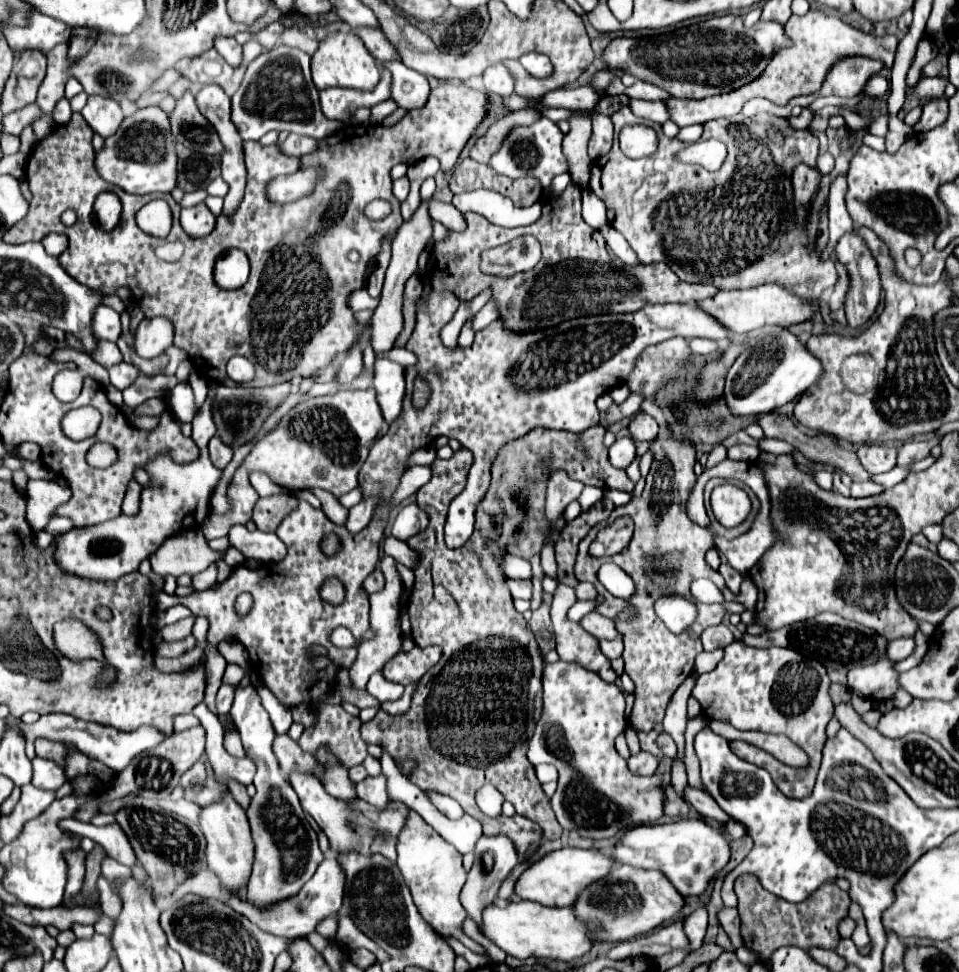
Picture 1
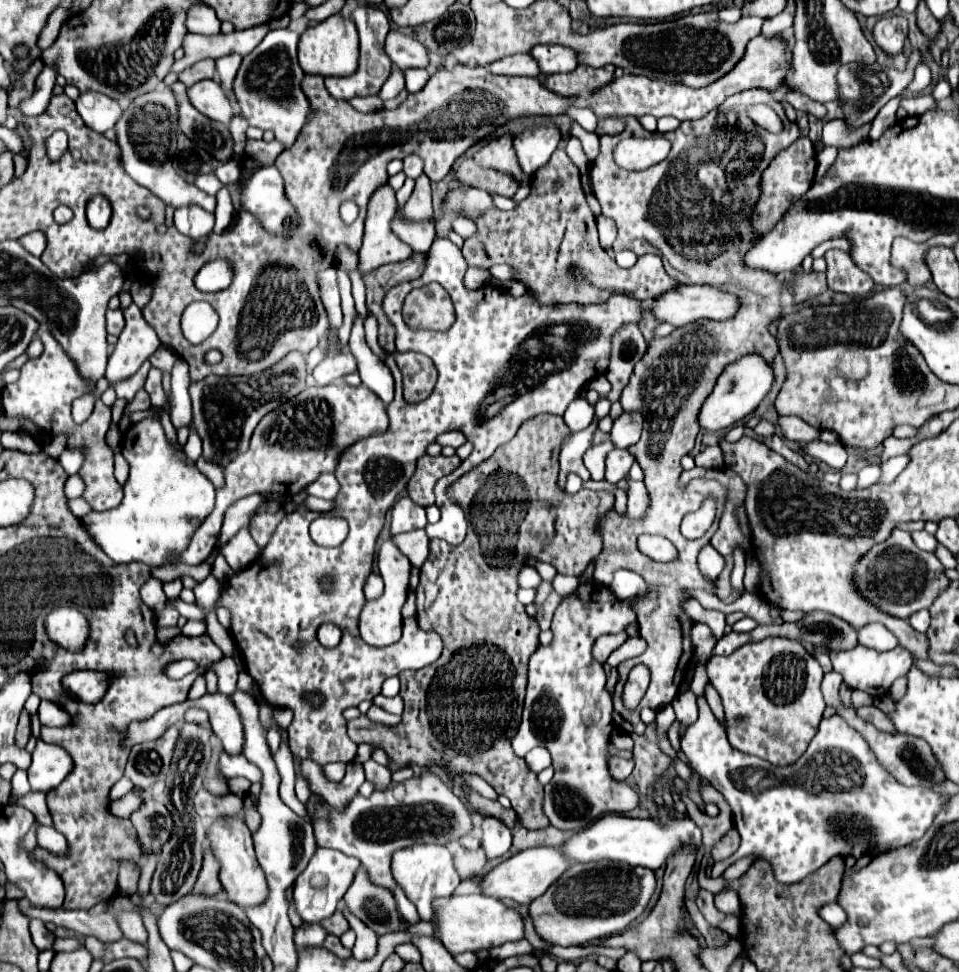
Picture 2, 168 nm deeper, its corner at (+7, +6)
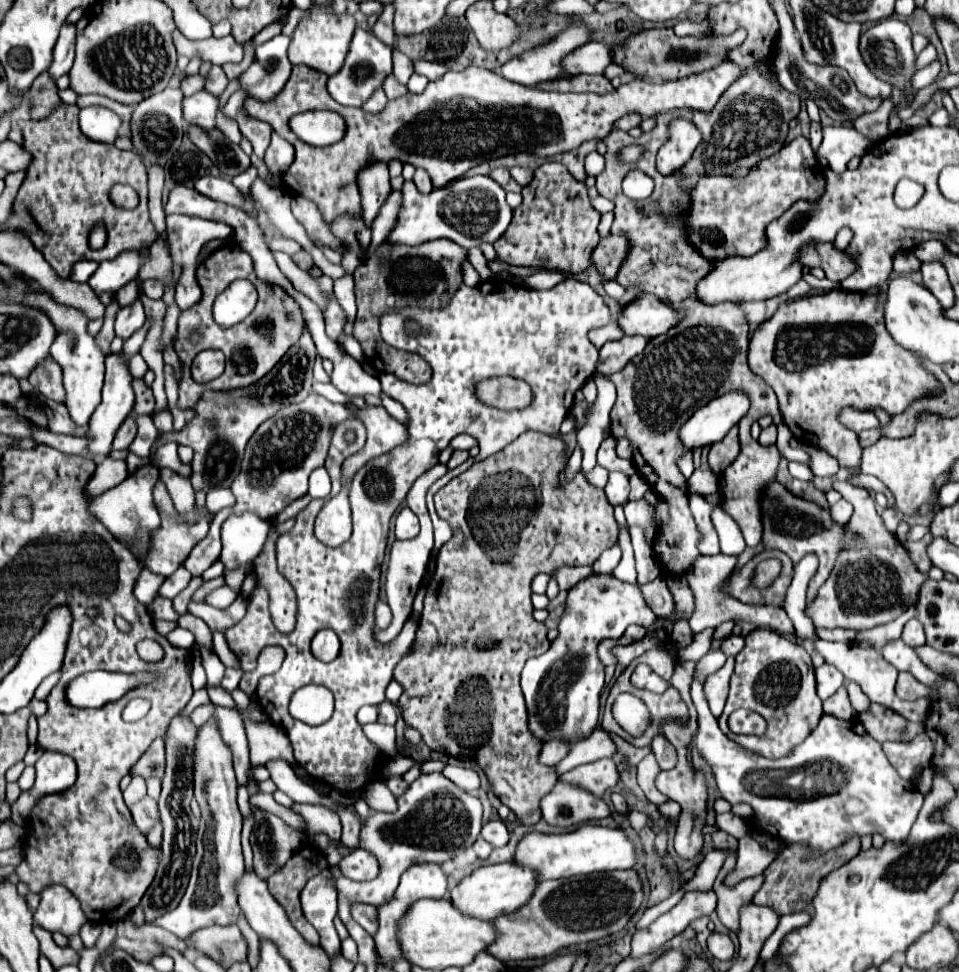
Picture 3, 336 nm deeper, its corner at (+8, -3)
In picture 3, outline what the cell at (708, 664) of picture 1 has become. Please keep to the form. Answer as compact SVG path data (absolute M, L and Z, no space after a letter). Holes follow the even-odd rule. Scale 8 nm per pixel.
M730 635L730 637L726 637L726 639L722 641L722 645L720 645L722 653L728 655L728 657L734 657L736 653L740 653L742 647L744 647L744 637L742 637L742 635Z

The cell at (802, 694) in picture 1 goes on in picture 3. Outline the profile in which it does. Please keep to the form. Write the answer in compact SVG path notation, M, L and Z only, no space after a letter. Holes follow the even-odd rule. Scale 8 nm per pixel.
M754 629L746 635L744 649L736 655L736 667L730 677L730 691L726 707L718 717L720 729L736 743L760 753L764 757L788 755L808 733L818 725L822 717L822 701L816 695L814 667L806 649L770 629ZM736 709L750 709L760 713L768 721L768 731L762 737L736 735L728 729L728 715Z

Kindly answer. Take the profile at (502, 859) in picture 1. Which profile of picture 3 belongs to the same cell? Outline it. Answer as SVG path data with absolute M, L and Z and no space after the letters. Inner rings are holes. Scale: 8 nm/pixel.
M492 819L482 825L480 837L486 839L488 843L492 843L494 847L504 847L508 843L508 829L502 819Z

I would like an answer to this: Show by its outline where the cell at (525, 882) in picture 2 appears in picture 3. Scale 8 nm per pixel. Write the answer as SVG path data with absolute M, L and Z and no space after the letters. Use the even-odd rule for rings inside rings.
M498 863L498 865L482 865L474 869L470 875L466 875L452 891L450 891L450 903L466 917L474 917L480 921L492 921L500 917L502 913L512 913L520 909L520 905L528 903L528 897L532 897L536 887L532 869L518 867L516 863Z

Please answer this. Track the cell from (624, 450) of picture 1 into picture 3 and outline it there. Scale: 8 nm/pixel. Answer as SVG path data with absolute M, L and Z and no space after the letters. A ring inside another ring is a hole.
M610 473L610 479L608 479L608 485L604 487L604 491L606 491L608 503L612 507L626 505L628 503L628 491L630 491L628 477L622 473Z

